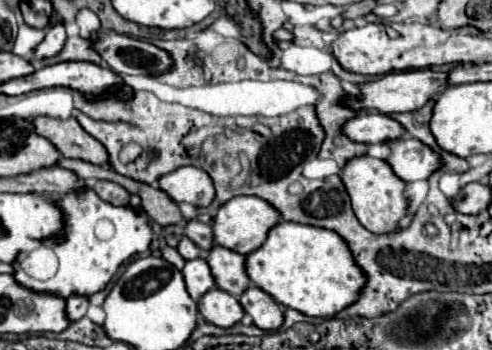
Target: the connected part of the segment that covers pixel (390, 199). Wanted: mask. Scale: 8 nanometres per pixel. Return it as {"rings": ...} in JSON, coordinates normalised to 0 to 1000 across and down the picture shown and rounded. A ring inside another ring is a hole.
{"rings":[[[728,446],[728,451],[707,457],[707,469],[691,491],[691,503],[695,503],[695,520],[699,520],[707,554],[711,554],[715,600],[744,657],[752,657],[760,669],[789,669],[789,663],[809,657],[813,629],[821,617],[829,617],[833,577],[821,560],[825,520],[813,514],[797,491],[793,469],[785,469],[780,457],[752,451],[752,446]]]}

